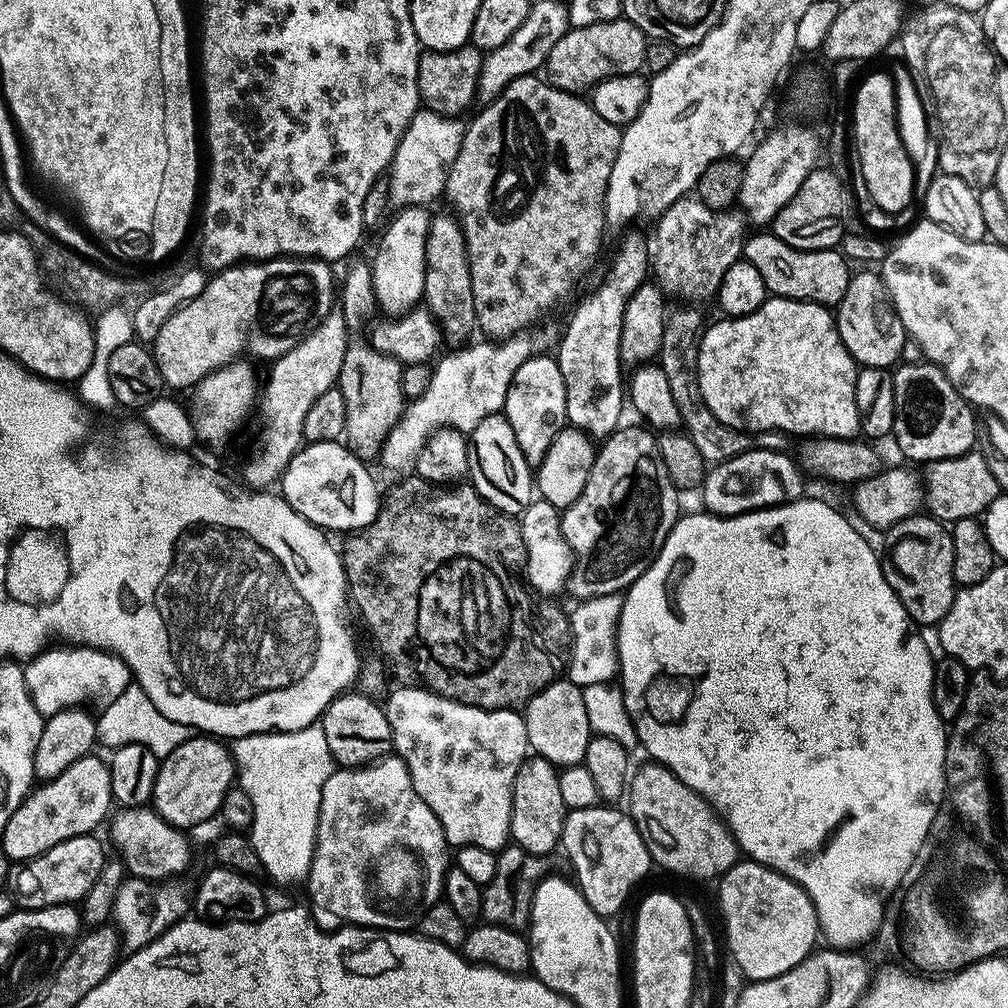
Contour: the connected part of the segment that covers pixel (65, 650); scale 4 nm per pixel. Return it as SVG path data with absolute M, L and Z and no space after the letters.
M56 646L51 650L45 650L39 656L27 661L23 669L30 698L41 716L45 718L67 708L85 706L91 706L96 710L106 708L118 694L122 694L134 682L132 671L126 666L126 662L122 662L122 658L110 652L101 652L98 648L83 646Z

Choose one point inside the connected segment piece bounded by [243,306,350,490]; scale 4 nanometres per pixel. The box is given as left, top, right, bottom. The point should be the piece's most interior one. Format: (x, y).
(297, 378)

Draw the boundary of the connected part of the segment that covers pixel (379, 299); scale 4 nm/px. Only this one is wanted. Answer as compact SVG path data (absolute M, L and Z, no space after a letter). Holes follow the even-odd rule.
M424 206L402 208L388 224L376 257L370 260L376 307L385 317L397 318L412 311L424 298L426 274L426 234L432 221L429 209ZM385 312L385 313L384 313Z

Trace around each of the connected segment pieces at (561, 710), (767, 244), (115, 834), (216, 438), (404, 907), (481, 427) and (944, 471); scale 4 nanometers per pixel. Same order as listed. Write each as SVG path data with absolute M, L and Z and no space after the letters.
M556 678L541 692L534 694L534 698L530 698L528 707L522 712L526 722L529 749L535 755L546 758L560 770L584 763L586 746L594 735L590 718L586 718L586 702L582 702L583 693L583 687L572 684L567 678Z
M760 230L757 236L749 235L744 241L743 259L749 260L762 274L762 282L772 296L787 300L809 300L815 304L835 306L842 302L846 286L852 281L853 273L848 272L850 261L843 251L836 248L823 248L803 252L794 246L786 246L771 231Z
M151 807L119 809L120 813L111 821L112 840L116 843L119 859L125 869L135 879L159 882L167 878L178 876L178 872L185 870L192 858L188 840L183 831L168 824Z
M233 362L214 370L196 385L190 404L192 426L196 431L199 443L209 444L216 448L224 444L244 424L244 419L257 407L258 384L256 388L256 372L248 364Z
M389 754L359 768L341 767L339 770L334 770L330 774L330 778L326 778L326 786L322 786L322 802L316 827L316 848L312 851L312 865L306 877L308 892L318 907L333 912L340 922L347 922L352 926L369 930L412 930L419 925L420 919L424 917L430 906L441 903L444 894L444 876L449 867L450 845L448 839L444 836L444 831L434 810L430 810L430 806L426 806L426 802L422 802L422 798L418 798L418 794L414 790L414 782L410 782L410 774L404 763L400 761L399 756Z
M503 414L487 416L474 426L468 446L468 476L476 493L490 502L499 512L519 517L534 499L534 472L528 467L522 450L510 430L510 422Z
M973 450L945 460L929 460L923 465L922 504L927 515L941 522L955 522L962 518L976 518L1002 495L994 474L990 474L988 456Z

